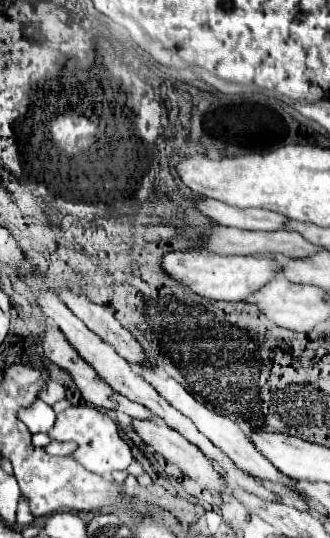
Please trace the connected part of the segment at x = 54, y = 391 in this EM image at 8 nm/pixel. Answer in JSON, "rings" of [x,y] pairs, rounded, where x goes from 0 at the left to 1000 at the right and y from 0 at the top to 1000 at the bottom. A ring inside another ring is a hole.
{"rings":[[[148,708],[142,723],[136,723],[118,738],[124,738],[124,742],[136,742],[136,745],[142,745],[142,753],[167,753],[173,745],[185,745],[185,742],[197,742],[197,738],[203,738],[203,723],[197,723],[197,719],[185,719],[185,716],[173,716],[167,708]]]}

